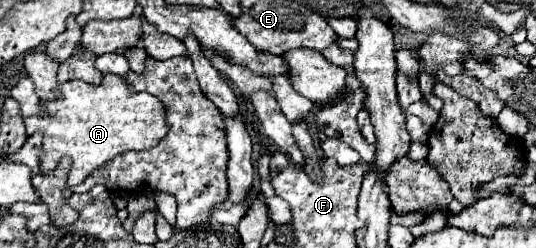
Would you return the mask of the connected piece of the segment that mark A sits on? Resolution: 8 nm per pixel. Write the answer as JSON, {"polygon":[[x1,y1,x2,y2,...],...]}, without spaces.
{"polygon":[[107,74,99,86,71,80,61,84,57,94,61,94,61,98,43,102,51,116,25,118,25,126,29,134,37,130,43,132,41,172,53,172,63,156,73,160,67,186,81,184,93,170,101,168,121,152,153,148,169,132,163,102,149,92,131,92,123,76]]}

